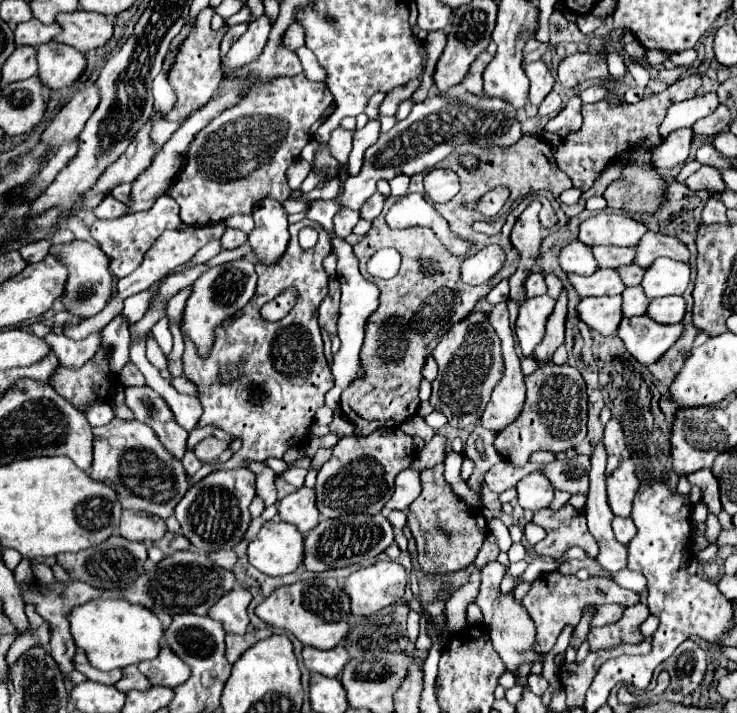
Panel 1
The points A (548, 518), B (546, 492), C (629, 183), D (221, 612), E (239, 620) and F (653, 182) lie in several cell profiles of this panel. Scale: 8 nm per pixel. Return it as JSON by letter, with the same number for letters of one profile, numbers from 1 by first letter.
{"A":1,"B":2,"C":3,"D":4,"E":4,"F":3}

